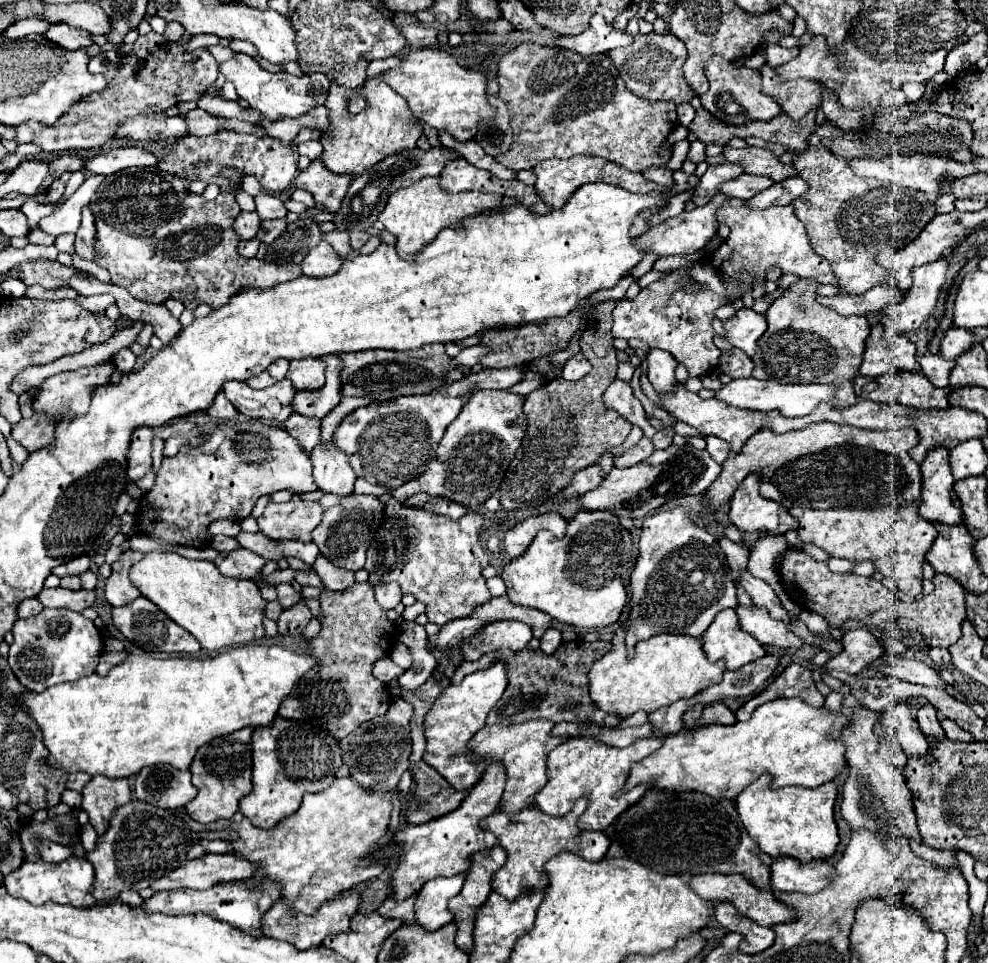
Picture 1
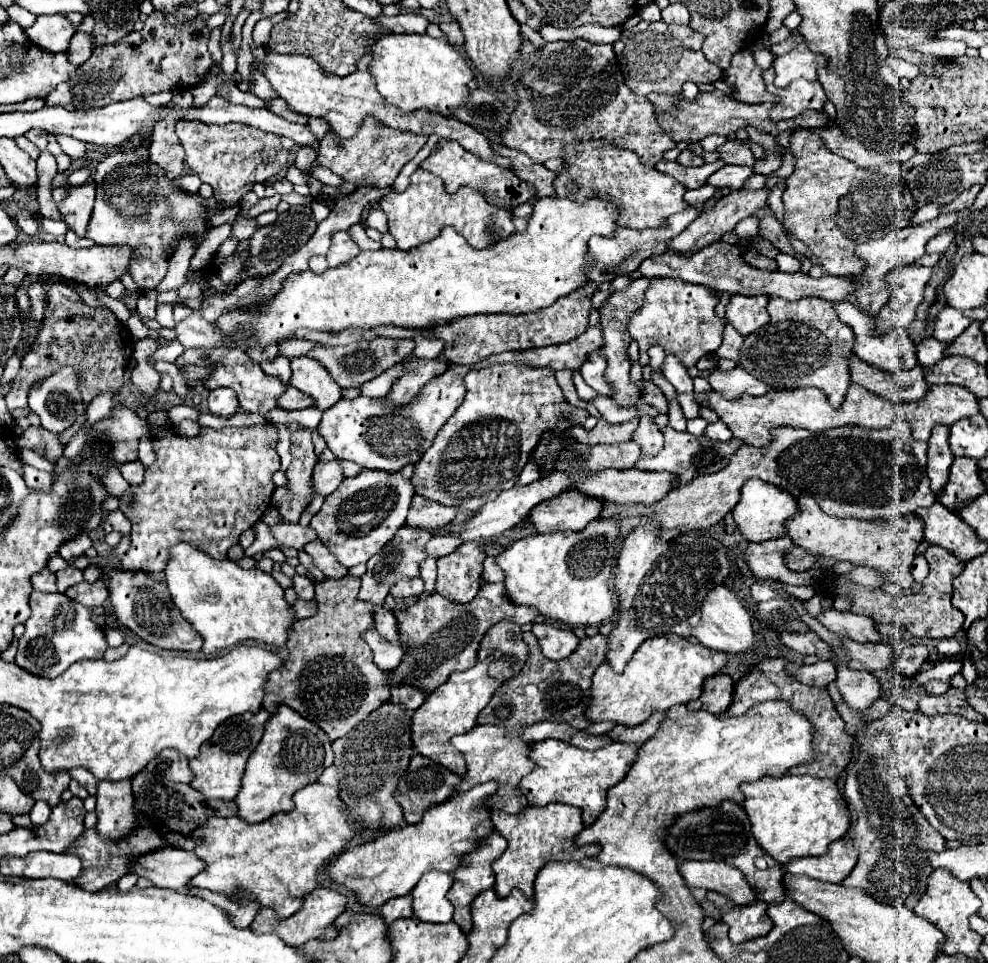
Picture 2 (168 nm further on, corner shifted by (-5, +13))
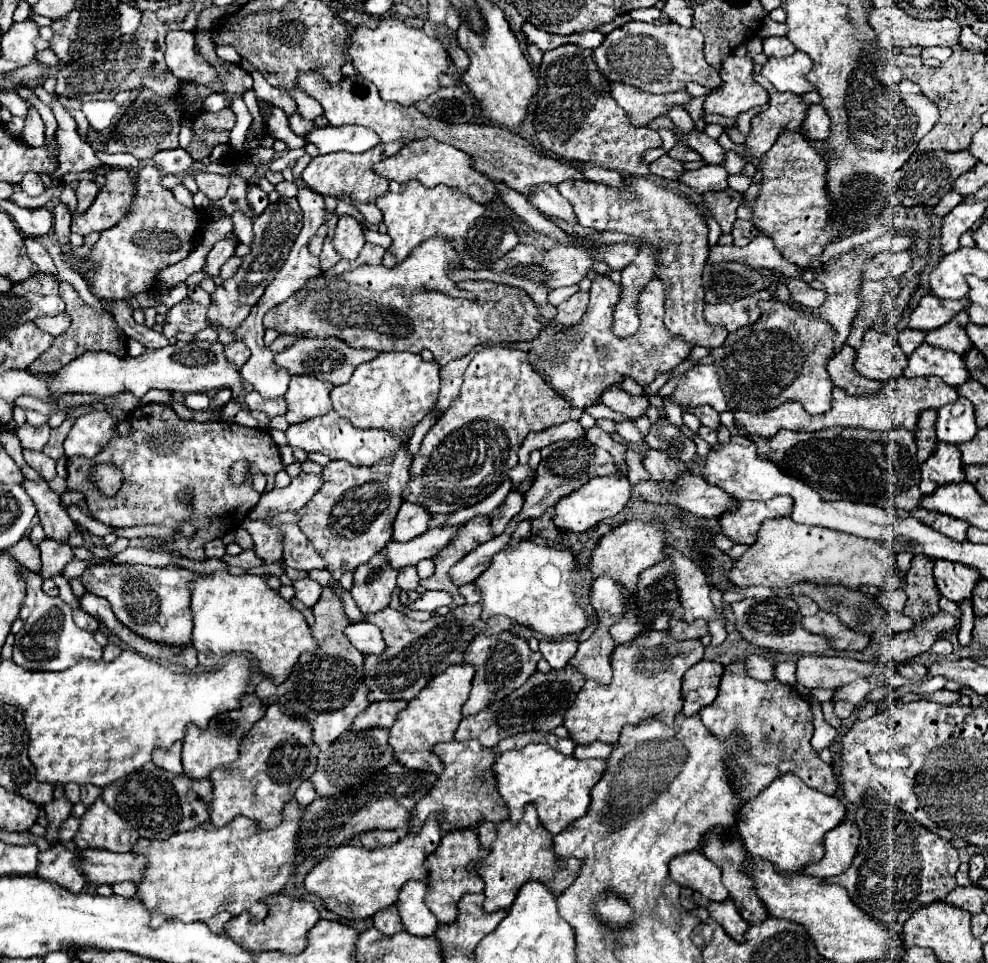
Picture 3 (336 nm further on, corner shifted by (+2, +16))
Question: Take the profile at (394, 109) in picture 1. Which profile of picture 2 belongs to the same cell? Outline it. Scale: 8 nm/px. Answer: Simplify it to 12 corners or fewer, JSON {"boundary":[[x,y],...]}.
{"boundary":[[367,119],[335,147],[319,143],[317,167],[355,185],[391,187],[425,135]]}

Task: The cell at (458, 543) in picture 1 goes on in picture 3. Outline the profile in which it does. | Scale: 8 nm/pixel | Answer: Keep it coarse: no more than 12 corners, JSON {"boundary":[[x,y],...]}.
{"boundary":[[384,552],[360,564],[350,590],[358,608],[372,614],[386,608],[398,570]]}

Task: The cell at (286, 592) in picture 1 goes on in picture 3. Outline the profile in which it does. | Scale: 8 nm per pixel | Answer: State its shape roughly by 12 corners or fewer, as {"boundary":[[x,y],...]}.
{"boundary":[[312,578],[294,580],[296,598],[314,606],[322,586]]}

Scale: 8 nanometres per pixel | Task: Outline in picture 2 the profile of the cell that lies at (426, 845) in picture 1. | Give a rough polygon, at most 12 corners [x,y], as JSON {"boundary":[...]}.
{"boundary":[[475,785],[421,823],[347,849],[329,879],[379,907],[453,873],[493,831]]}

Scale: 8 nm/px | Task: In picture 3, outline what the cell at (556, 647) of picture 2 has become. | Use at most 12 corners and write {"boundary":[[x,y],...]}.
{"boundary":[[540,640],[540,654],[564,668],[576,654],[576,640]]}

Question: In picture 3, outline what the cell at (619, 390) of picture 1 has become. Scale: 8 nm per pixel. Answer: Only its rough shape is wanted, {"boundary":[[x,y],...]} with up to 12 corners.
{"boundary":[[644,450],[642,464],[664,486],[686,466],[668,452]]}

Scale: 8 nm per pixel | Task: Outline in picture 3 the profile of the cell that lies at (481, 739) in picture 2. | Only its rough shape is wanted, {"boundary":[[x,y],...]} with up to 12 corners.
{"boundary":[[476,738],[436,744],[436,786],[414,810],[450,830],[502,822],[494,748]]}

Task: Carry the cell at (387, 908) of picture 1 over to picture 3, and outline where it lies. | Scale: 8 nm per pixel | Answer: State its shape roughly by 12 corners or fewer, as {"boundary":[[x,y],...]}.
{"boundary":[[394,906],[376,912],[374,926],[382,934],[404,928]]}

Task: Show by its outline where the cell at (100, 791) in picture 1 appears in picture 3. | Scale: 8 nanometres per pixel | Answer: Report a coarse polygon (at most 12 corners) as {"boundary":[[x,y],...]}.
{"boundary":[[98,798],[74,838],[80,850],[130,852],[140,834]]}

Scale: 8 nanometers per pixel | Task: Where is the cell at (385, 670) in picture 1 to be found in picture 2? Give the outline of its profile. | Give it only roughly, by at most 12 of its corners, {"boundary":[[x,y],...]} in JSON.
{"boundary":[[377,629],[363,633],[373,651],[375,665],[383,671],[395,669],[403,653]]}

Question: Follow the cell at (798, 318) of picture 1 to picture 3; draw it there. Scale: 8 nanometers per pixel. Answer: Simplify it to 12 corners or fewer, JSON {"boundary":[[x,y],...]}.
{"boundary":[[792,302],[712,350],[728,410],[830,410],[836,330]]}

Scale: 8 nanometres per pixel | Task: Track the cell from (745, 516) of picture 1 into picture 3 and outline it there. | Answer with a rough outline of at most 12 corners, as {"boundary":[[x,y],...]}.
{"boundary":[[792,498],[738,500],[722,532],[752,546],[766,518],[790,516]]}

